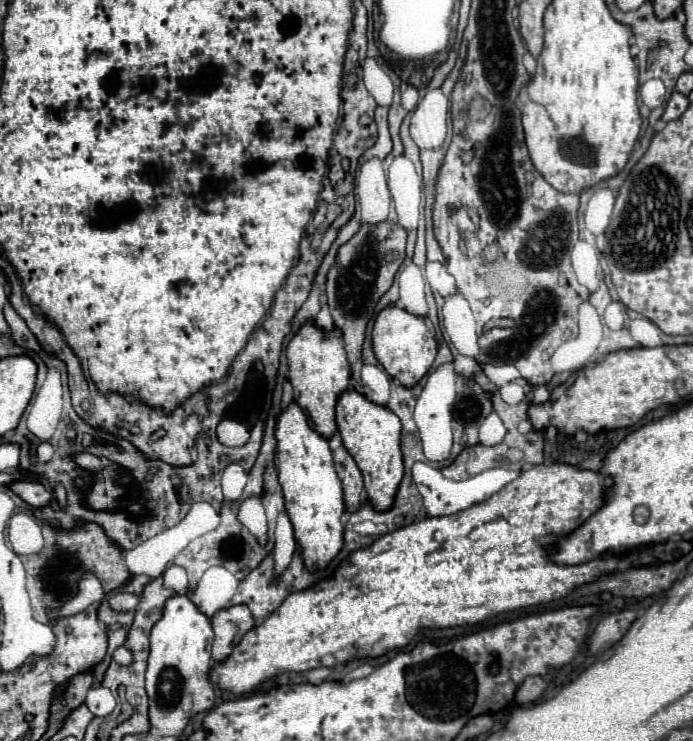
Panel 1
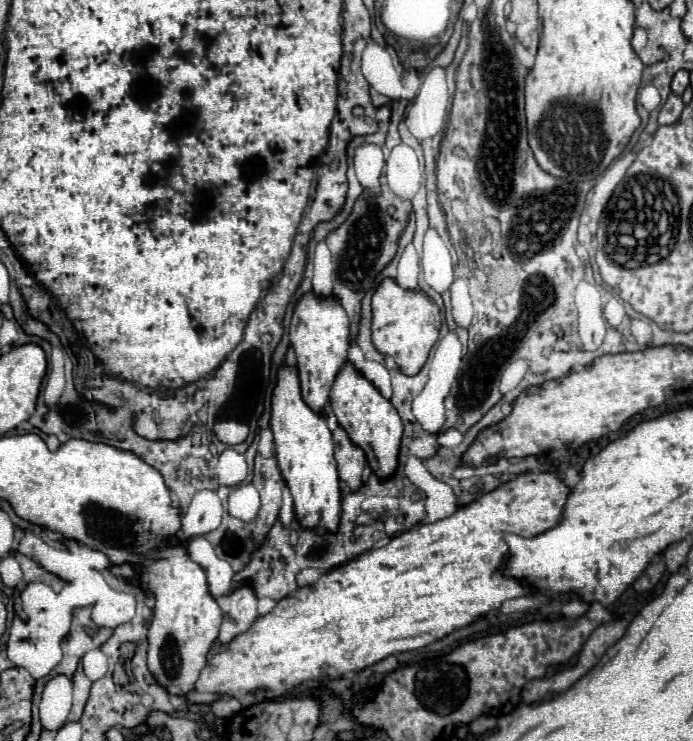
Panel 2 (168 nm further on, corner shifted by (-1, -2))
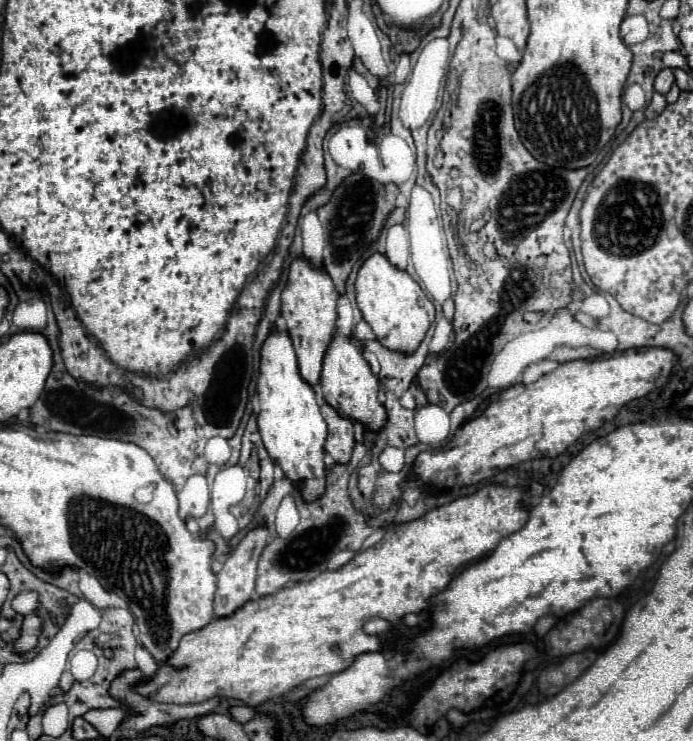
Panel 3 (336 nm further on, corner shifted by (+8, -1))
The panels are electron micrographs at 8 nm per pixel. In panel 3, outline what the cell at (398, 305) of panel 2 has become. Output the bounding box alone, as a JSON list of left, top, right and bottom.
[355,253,435,351]

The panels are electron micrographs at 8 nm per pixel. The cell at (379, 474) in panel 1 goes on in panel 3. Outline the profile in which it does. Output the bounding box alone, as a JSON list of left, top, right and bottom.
[321,333,385,427]

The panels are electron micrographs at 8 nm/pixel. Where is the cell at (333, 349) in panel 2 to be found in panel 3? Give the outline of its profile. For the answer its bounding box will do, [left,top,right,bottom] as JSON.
[281,257,337,385]

